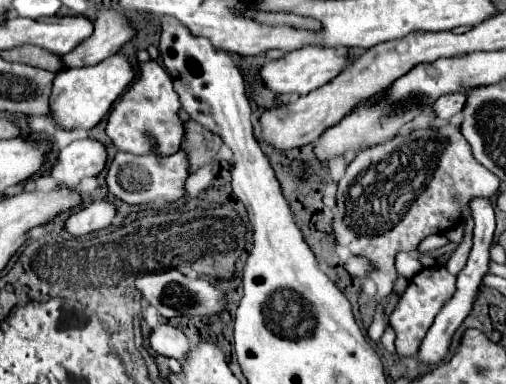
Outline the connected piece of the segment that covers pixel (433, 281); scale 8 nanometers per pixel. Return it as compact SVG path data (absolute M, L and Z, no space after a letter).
M432 265L428 269L422 269L420 273L416 273L410 279L408 289L398 299L396 307L390 313L390 325L396 331L396 353L400 353L400 355L418 353L418 347L420 347L426 331L430 329L434 317L438 315L438 309L442 309L442 305L446 303L446 297L454 295L454 289L456 289L456 277L450 275L446 271L446 267L442 267L442 265Z

